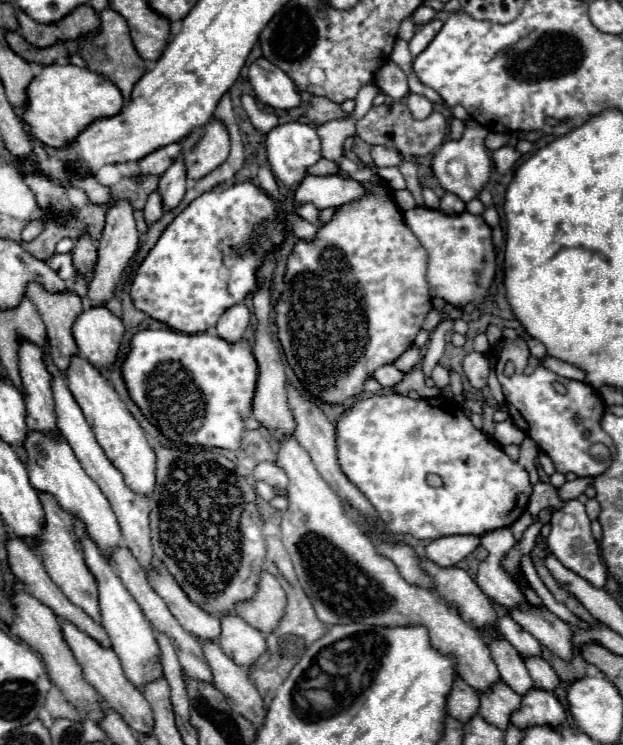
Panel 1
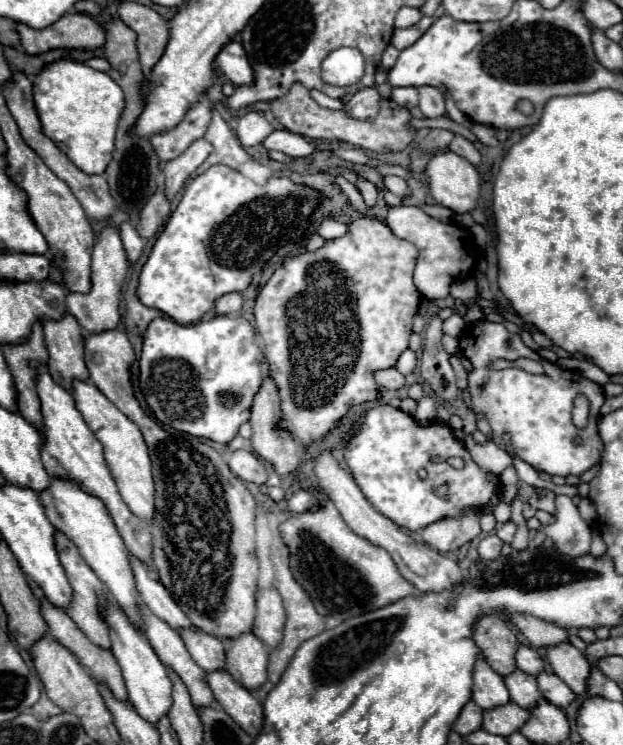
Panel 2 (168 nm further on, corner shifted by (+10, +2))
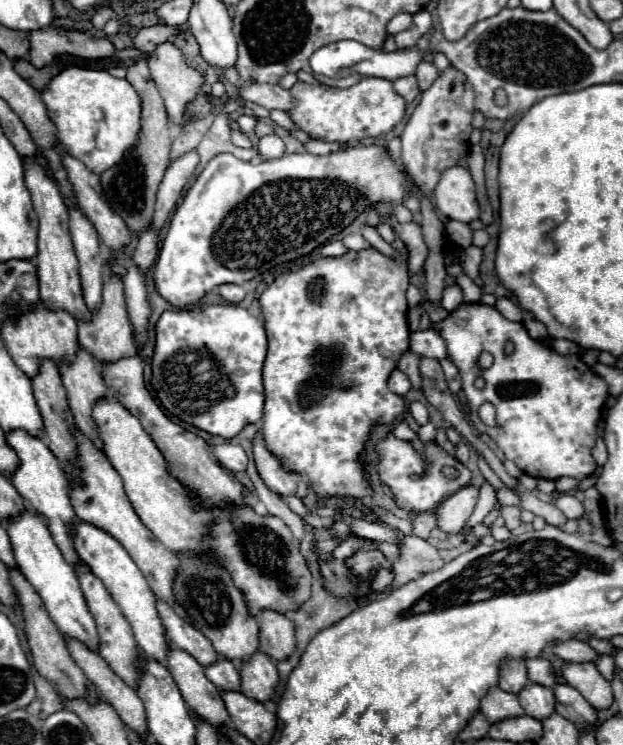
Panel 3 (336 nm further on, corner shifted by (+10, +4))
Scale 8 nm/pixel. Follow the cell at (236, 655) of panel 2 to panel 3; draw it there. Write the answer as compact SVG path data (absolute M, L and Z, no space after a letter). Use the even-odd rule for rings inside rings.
M256 650L248 660L238 662L240 672L240 692L258 702L266 702L274 694L278 682L278 672L274 662L260 650Z

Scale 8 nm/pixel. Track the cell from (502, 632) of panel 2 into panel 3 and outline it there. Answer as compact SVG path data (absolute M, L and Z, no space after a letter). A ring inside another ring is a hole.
M510 658L510 660L502 662L502 666L500 666L500 680L498 680L498 686L502 690L518 694L524 688L526 682L528 682L528 676L526 676L524 660Z

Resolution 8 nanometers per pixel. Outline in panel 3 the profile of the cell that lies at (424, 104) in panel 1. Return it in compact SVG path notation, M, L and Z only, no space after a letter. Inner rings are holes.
M406 76L406 78L398 78L398 80L394 80L394 90L396 90L406 102L412 102L412 100L420 94L416 76Z

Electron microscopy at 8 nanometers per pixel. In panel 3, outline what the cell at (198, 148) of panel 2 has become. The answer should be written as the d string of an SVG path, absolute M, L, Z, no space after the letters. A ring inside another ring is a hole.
M192 150L192 152L186 152L182 154L178 160L174 160L164 178L162 178L162 184L158 188L158 198L156 198L156 212L154 212L154 220L152 224L156 226L156 230L160 230L166 220L170 218L170 212L174 210L186 182L190 180L196 164L198 164L198 152Z

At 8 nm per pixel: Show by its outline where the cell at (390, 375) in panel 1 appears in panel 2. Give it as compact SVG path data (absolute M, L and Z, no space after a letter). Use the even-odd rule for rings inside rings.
M396 368L376 372L376 382L386 390L398 390L398 388L406 386L406 378Z

